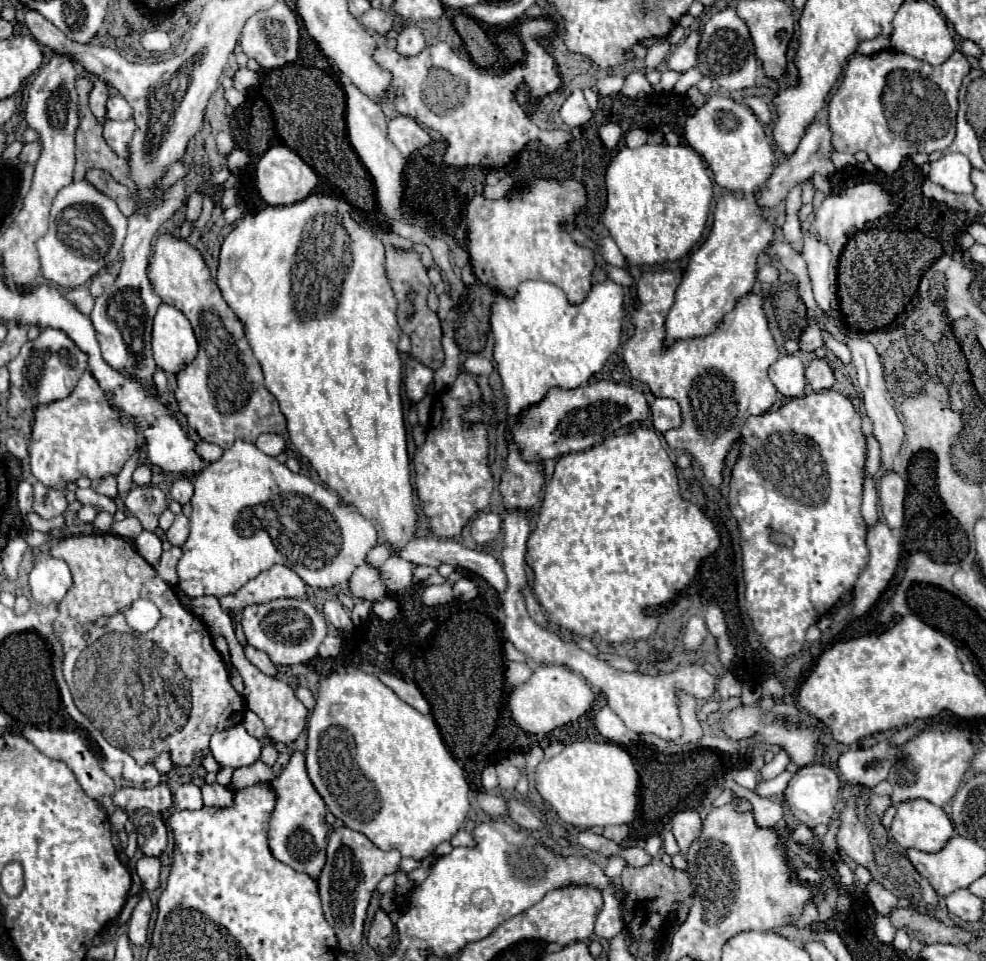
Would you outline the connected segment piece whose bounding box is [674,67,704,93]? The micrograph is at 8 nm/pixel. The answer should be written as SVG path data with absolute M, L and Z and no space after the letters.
M690 69L690 71L686 71L680 79L678 79L678 83L676 83L676 87L674 87L674 91L676 93L686 93L686 89L688 87L692 87L692 85L696 85L700 79L702 79L704 75L700 73L700 69Z

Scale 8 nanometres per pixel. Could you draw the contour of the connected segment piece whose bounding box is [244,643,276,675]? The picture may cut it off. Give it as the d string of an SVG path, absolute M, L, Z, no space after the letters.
M248 643L244 645L244 655L246 655L246 659L248 659L252 665L256 665L262 673L266 673L266 675L274 675L274 673L276 673L276 665L266 657L266 653L254 649L254 647L248 645Z

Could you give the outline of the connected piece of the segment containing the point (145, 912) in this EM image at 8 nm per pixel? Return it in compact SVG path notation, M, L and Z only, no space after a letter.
M142 897L138 905L132 911L130 923L128 923L128 937L132 945L144 945L148 937L148 923L152 917L152 901L150 897Z

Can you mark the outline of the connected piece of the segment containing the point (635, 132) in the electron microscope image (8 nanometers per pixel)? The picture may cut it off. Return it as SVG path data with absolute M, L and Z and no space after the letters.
M630 129L624 135L624 139L626 139L628 147L640 147L640 145L646 143L646 131L644 129Z

